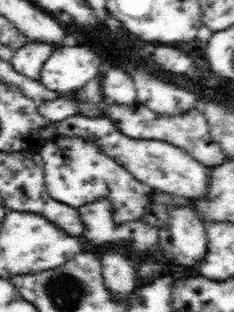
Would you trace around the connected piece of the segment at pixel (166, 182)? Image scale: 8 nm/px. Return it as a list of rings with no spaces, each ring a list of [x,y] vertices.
[[[73,115],[56,123],[55,138],[64,139],[65,136],[82,136],[81,139],[94,141],[103,154],[110,155],[112,159],[120,163],[136,180],[144,182],[148,187],[161,192],[168,192],[177,197],[186,197],[196,201],[209,196],[210,176],[212,170],[204,166],[197,159],[192,158],[187,151],[172,146],[164,141],[133,140],[125,137],[120,130],[110,122],[107,117],[84,118]]]

